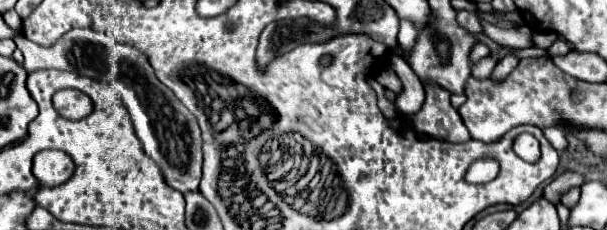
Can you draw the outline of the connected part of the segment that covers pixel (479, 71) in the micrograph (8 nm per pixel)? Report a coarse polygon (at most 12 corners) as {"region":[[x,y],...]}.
{"region":[[491,55],[473,67],[473,77],[487,79],[497,59]]}

